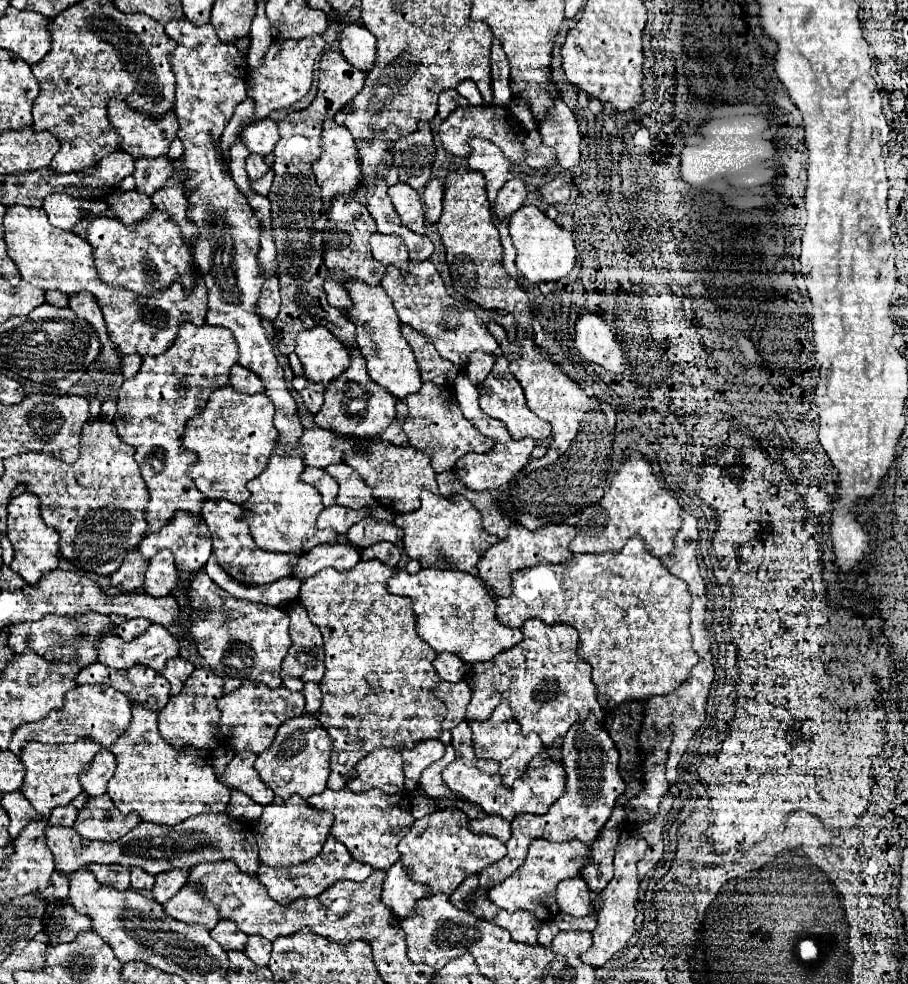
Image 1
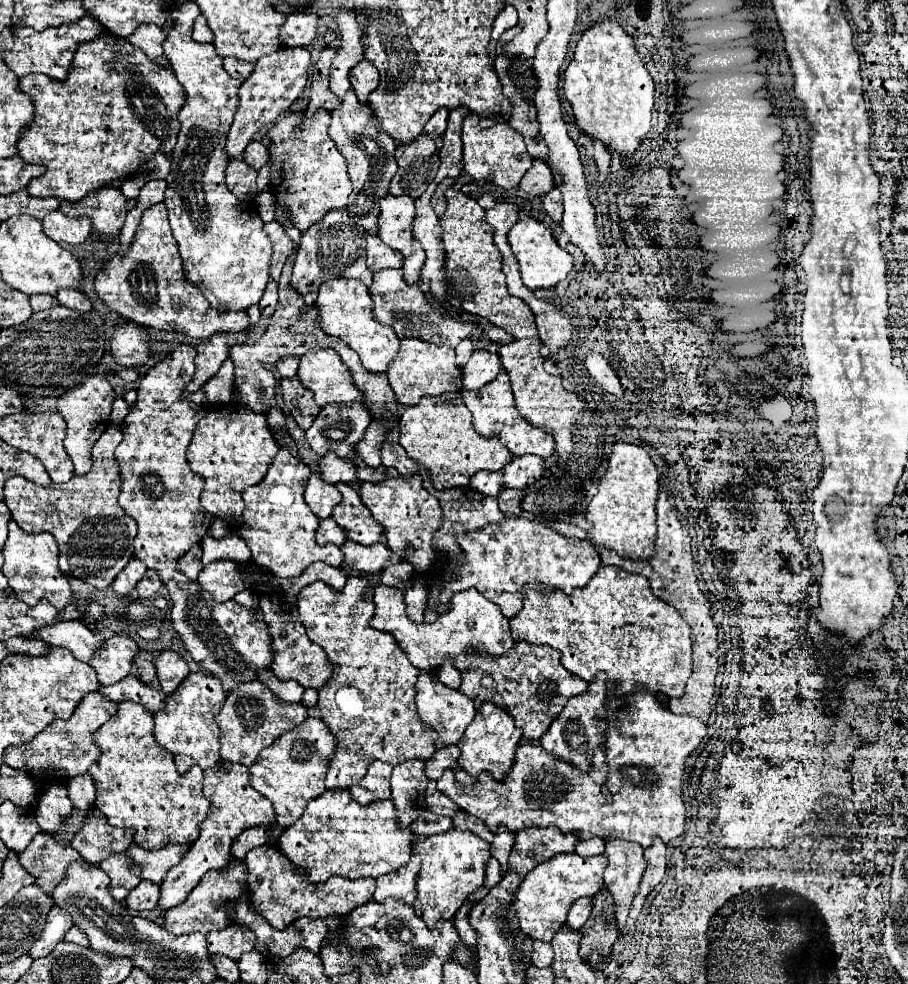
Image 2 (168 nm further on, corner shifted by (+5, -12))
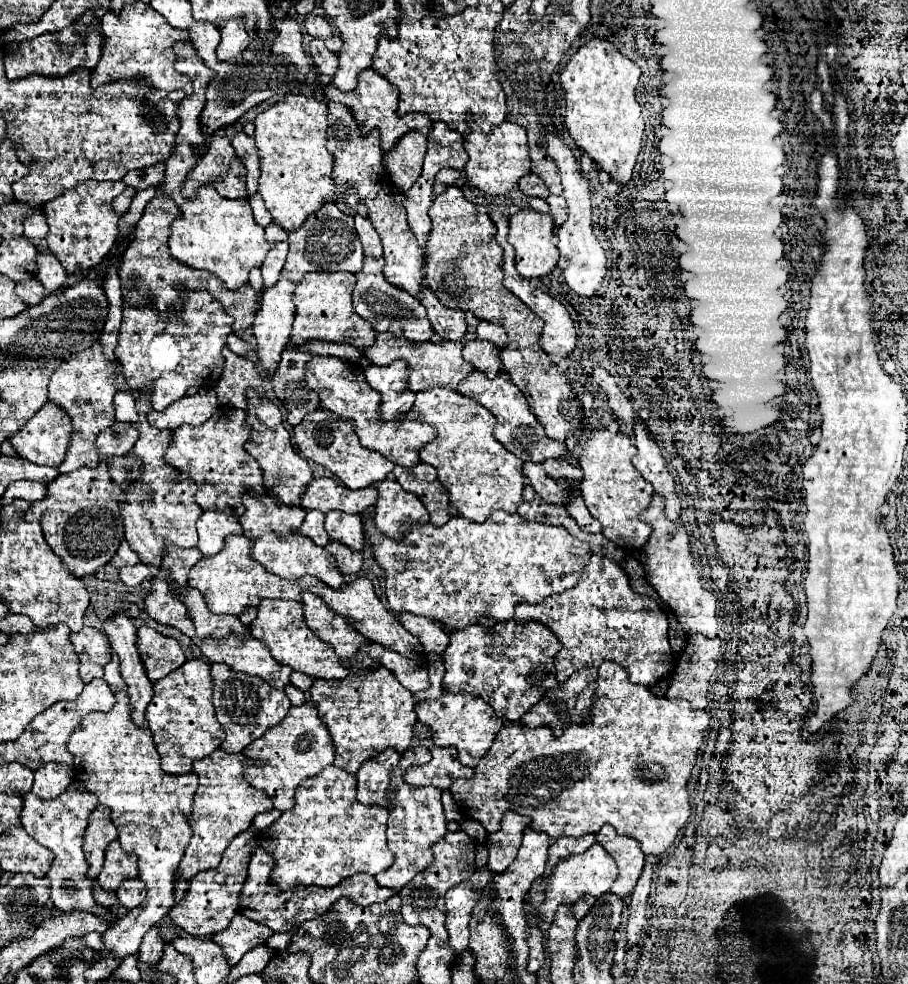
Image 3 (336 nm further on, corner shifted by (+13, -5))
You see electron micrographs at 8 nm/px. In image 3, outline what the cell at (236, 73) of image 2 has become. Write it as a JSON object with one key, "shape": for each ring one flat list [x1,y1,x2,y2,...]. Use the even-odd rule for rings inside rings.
{"shape":[[240,19,224,21,218,29,222,35,218,51,216,51,220,61,226,61,230,57,238,57,242,51,246,51,248,43,250,43,250,35,248,35,248,31]]}

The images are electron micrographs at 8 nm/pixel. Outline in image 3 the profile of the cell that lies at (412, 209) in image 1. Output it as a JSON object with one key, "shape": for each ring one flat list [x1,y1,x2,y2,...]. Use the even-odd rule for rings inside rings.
{"shape":[[388,187,382,193,378,193,378,197,368,199,366,207,368,207,368,219,372,221,374,229,378,231,382,247,384,247,382,257,386,261,386,265,384,265,386,281,396,285,398,289,404,289,412,297,420,299,422,297,420,293,424,289,424,257,422,257,422,249,416,241,416,235,408,227,406,209,402,205,402,193,396,187]]}

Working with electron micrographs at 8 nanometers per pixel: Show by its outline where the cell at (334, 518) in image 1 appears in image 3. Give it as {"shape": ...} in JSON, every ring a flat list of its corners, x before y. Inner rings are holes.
{"shape":[[308,511,304,523,298,527,298,535,310,537,316,545,324,547,330,539,326,537,326,529,324,529,324,513,318,511]]}

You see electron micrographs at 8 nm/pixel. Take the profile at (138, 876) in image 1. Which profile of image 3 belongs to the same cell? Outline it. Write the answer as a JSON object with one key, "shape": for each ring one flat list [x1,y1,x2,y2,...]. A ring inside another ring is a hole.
{"shape":[[132,879,132,883,128,883,128,885,124,883,124,885,118,887,118,891,116,891,118,901,120,901,124,907,128,907,128,909,138,907,138,905,144,901,144,897,146,897,144,885,142,885,142,883,134,883,134,881,138,881,138,879]]}

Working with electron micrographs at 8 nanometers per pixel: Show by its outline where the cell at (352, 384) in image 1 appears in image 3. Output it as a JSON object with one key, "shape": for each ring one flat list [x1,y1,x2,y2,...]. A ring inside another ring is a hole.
{"shape":[[326,409,308,413,302,423,294,427,294,441,306,459,330,469,350,489,364,489,378,481,384,481,386,475,394,469,394,463,382,457,382,453,374,453,360,445,350,421,342,421,334,417,334,413,326,413]]}

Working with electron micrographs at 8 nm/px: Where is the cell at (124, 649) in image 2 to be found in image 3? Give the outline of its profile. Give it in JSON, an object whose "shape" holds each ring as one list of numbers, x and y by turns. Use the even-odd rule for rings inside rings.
{"shape":[[82,627,80,631,70,635,70,641,80,659,82,681,88,683,94,677,102,677,104,665,110,661,108,637,94,627]]}

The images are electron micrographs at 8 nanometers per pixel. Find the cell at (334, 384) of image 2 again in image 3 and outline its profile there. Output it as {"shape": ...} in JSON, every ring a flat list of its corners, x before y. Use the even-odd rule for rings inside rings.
{"shape":[[314,357,306,365,306,383,310,389,320,393,322,409,332,411,344,421,354,423,354,431,360,443,366,449,378,451,388,457,394,465,414,467,420,463,420,449,436,439,436,429,424,421,408,419,406,415,398,415,394,421,384,421,380,417,380,393,370,389,364,379,364,371,358,369,356,363,348,363,336,357]]}

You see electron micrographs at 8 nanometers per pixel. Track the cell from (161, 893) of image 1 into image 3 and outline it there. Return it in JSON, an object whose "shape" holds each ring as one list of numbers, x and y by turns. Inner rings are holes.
{"shape":[[216,749,208,757,192,763,192,771,198,775,198,789,194,795,194,805,190,815,192,837,180,861,180,867,176,871,178,877,192,879,200,871,216,869,230,841,242,831,246,831,258,813,272,809,272,801,268,793,252,787,244,779,244,769,250,763,252,761,246,755,242,753,230,755,230,753,224,753,222,749]]}

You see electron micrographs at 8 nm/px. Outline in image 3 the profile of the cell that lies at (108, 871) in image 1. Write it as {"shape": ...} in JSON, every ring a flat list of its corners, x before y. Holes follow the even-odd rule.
{"shape":[[112,841,106,847,106,861,102,873,98,875,98,883,106,891,116,891,118,885,130,877,138,877,138,857,124,853,120,841]]}

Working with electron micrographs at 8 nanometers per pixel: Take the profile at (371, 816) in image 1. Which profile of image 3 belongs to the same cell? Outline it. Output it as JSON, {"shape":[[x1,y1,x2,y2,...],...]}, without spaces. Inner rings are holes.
{"shape":[[328,765,328,767,322,769,316,777,304,779,302,785,298,787,294,809,284,811,278,821,274,821,268,829,264,829,264,831,258,835,258,843,260,843,260,845,272,855,272,859,274,859,274,867,272,867,272,873,270,873,270,883,276,885,278,891,288,891,288,889,296,889,296,887,308,887,308,885,316,885,316,887,336,887,340,881,352,877,354,873,378,875,378,873,382,873,382,871,386,871,386,867,390,867,392,861,394,861,394,853,390,853,390,849,388,849,388,845,386,845,386,821,388,821,388,811,378,809,376,805,362,805,362,803,356,799,356,777,354,777,354,775,346,773,342,767]]}

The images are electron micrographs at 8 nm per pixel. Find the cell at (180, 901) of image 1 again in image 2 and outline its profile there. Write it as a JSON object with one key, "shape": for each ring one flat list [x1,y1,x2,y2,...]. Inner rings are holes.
{"shape":[[240,862,238,866,232,866,224,872,206,872,206,876,202,876,202,880,198,882,198,886,190,892,190,896,166,910,164,914,164,928,172,934,192,934,192,932,202,932,208,934,212,930,222,930,230,924,230,912,234,908,234,900,238,900,238,896,242,894,242,890,246,888,246,866]]}

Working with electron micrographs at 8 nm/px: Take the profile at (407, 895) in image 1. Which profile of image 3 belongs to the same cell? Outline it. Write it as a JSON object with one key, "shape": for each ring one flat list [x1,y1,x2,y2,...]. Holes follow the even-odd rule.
{"shape":[[396,767,392,777,394,777,394,793,390,793,392,801,394,801,394,809,390,811,388,817,388,829,386,829,386,837,388,837,388,847,394,853,394,863,384,871,378,873,374,879,380,887,390,887,390,889,402,889,416,873,420,873,422,869,426,869,432,861,432,847,448,833,446,829,446,817,444,817,444,809,442,809,442,801,440,789,434,787,412,787,406,785,402,781,402,773,406,769]]}

